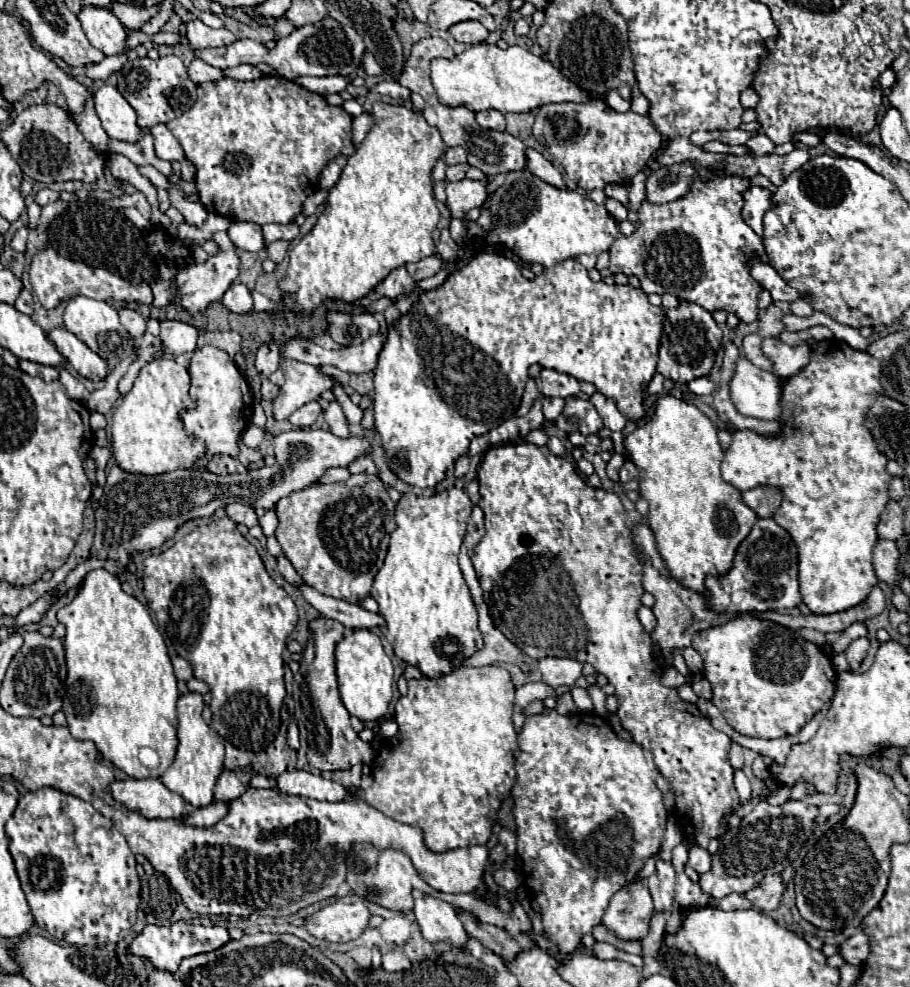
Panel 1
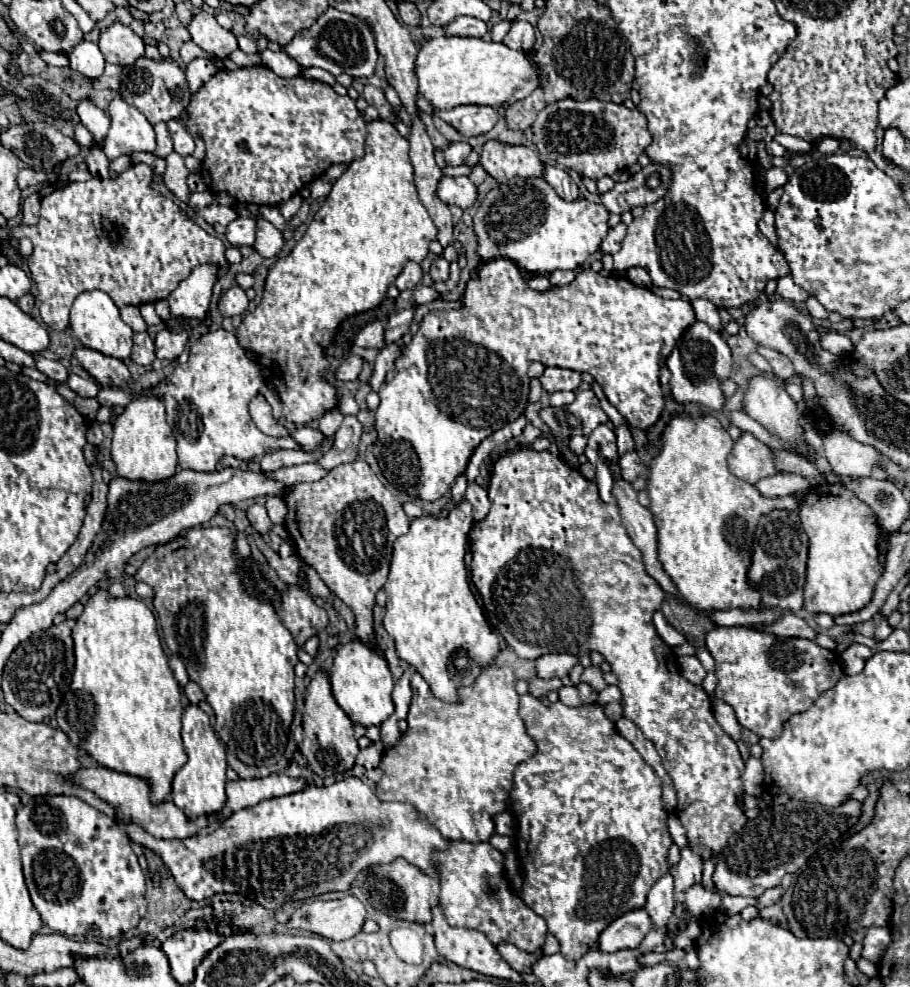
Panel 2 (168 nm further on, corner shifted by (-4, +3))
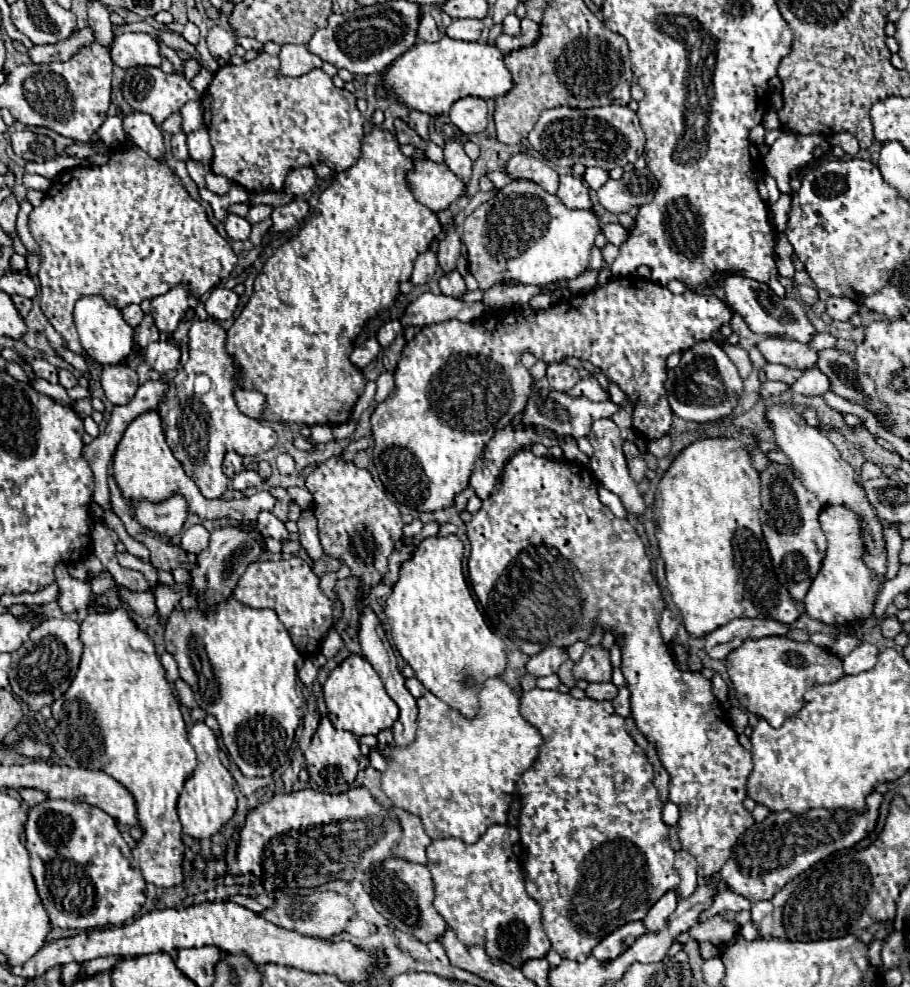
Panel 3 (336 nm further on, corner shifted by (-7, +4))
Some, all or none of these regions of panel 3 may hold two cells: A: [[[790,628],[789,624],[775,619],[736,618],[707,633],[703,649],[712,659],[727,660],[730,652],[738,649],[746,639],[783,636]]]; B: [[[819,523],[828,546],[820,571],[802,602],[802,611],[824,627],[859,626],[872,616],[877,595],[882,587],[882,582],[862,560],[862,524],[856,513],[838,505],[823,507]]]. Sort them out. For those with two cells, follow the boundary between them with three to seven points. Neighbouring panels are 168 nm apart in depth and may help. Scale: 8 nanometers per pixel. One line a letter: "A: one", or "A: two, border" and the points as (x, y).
A: one
B: one

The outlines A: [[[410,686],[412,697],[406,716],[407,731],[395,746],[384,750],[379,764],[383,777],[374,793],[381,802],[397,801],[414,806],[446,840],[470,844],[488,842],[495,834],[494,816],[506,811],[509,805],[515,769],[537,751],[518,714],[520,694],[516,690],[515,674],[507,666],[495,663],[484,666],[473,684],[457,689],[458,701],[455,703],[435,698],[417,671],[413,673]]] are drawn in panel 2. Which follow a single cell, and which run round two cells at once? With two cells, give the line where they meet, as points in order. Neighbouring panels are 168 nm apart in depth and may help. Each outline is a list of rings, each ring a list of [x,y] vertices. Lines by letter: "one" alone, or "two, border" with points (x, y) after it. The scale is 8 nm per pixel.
A: one

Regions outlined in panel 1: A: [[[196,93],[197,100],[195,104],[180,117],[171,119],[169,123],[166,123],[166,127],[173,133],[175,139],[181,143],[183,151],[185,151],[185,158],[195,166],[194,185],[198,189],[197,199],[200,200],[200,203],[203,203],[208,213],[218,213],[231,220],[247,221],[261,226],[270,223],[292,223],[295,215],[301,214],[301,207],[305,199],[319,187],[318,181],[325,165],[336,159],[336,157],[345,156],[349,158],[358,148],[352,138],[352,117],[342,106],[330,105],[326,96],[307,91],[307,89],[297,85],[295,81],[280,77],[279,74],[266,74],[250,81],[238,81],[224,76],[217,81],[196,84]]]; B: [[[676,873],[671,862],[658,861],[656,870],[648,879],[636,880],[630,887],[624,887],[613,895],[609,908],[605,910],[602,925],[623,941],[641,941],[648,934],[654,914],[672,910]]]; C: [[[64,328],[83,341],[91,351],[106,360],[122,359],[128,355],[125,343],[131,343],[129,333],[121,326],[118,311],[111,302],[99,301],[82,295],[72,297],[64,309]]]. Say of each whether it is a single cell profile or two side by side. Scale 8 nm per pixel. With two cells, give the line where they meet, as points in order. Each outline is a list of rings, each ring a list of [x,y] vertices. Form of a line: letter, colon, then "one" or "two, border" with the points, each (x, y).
A: one
B: two, border (645, 881), (652, 899), (654, 913)
C: one

